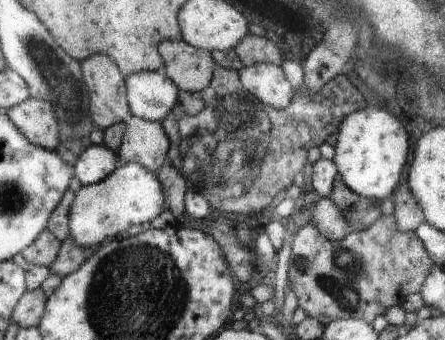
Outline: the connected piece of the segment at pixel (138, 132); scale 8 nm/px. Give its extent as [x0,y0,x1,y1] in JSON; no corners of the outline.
[118,115,169,173]

